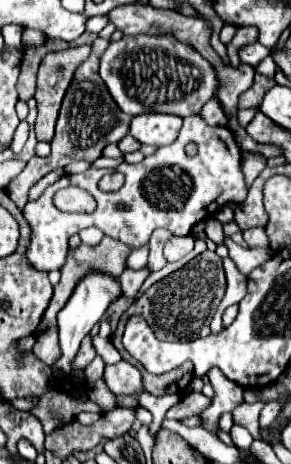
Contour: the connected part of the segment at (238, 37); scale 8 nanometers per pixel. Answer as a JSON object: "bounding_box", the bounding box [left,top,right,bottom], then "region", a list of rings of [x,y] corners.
{"bounding_box":[227,26,259,66],"region":[[[243,26],[237,30],[237,34],[233,36],[233,40],[227,44],[227,56],[231,66],[239,66],[239,50],[251,42],[255,42],[259,36],[257,26]]]}

